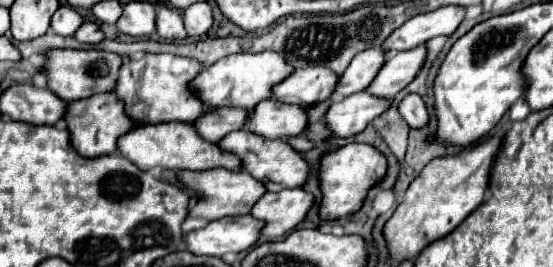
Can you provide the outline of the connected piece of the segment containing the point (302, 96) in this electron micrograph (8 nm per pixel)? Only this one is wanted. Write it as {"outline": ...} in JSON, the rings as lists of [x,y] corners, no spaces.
{"outline":[[[326,67],[294,69],[294,75],[290,75],[290,79],[284,79],[278,83],[278,87],[274,87],[272,99],[308,107],[332,97],[336,81],[338,75]]]}

